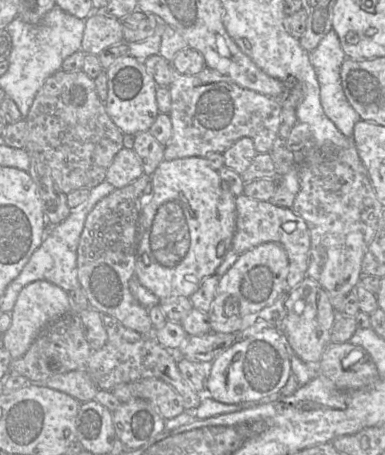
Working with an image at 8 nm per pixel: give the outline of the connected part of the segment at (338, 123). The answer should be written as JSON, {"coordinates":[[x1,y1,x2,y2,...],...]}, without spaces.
{"coordinates":[[331,29,322,38,318,46,309,53,309,60,319,83,320,102,324,113,344,136,352,138,354,126,361,120,361,117,348,102,342,88,340,68,345,59,346,54,334,29]]}

